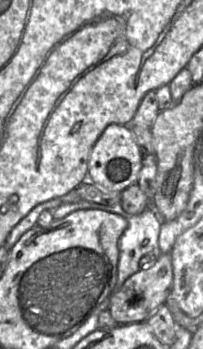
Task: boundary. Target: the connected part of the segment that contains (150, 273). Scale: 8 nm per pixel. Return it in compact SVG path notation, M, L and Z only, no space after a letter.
M161 253L153 266L141 269L130 276L118 291L110 295L108 311L118 325L143 323L158 309L170 294L173 281L172 258L170 253Z

